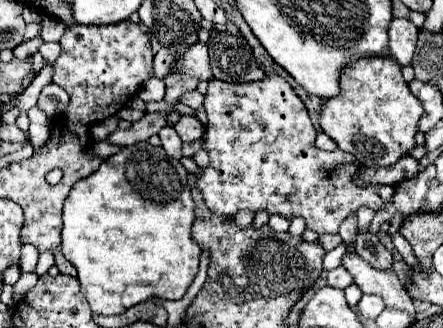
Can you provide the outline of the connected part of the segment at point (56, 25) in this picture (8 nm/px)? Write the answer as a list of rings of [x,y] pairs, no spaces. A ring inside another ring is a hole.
[[[44,17],[44,19],[42,19],[42,31],[40,31],[40,37],[42,37],[44,41],[58,41],[58,39],[62,37],[64,31],[66,31],[64,21],[54,19],[54,17]]]

